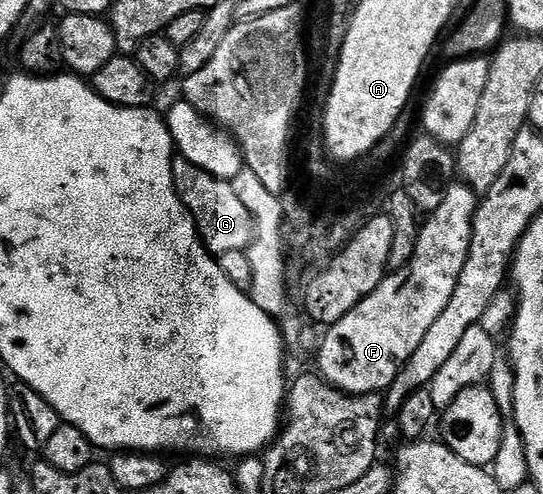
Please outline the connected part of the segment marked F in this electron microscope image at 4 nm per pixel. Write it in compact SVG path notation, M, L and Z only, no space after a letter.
M462 182L452 183L444 192L443 201L435 212L422 221L417 250L413 250L413 258L409 258L407 266L384 276L373 294L365 297L353 310L349 310L349 314L345 314L345 318L324 331L327 333L319 344L317 372L335 391L348 396L386 393L387 387L393 382L393 378L397 378L413 350L421 346L421 338L425 338L429 326L437 322L441 310L445 310L449 298L453 298L457 278L461 278L461 266L465 266L465 258L471 245L471 223L475 221L476 207L476 193Z

